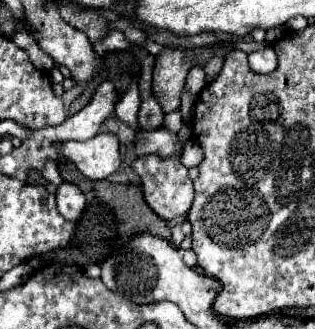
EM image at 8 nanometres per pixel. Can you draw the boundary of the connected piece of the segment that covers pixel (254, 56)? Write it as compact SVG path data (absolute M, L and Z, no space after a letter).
M271 47L263 49L263 51L253 51L247 57L249 57L249 67L255 73L271 73L277 65L277 57L275 57L275 51Z

